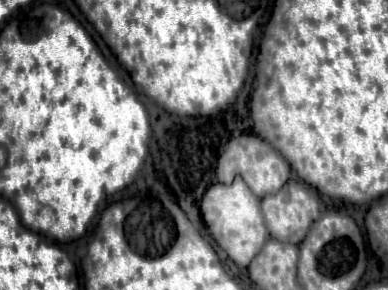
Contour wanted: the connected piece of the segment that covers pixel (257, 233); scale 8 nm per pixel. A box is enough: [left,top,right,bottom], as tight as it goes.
[200,177,268,267]

